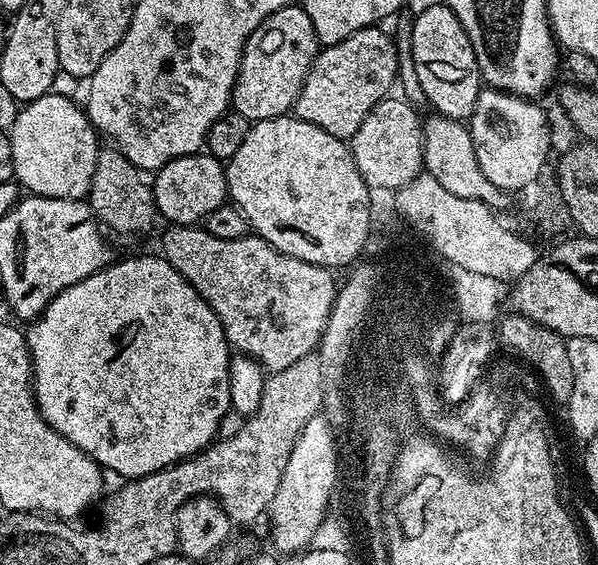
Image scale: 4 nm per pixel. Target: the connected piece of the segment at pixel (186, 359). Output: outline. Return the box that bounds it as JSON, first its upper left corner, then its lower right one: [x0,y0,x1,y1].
[25,254,232,480]

